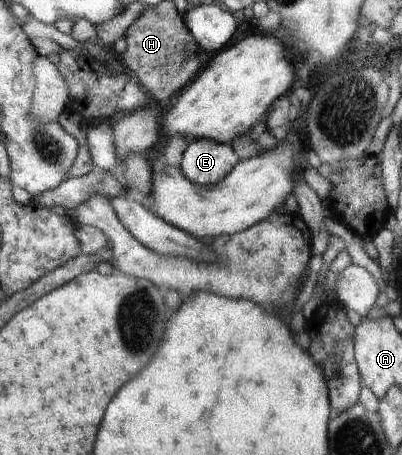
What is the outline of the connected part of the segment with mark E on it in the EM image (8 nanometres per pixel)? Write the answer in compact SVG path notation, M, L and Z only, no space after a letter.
M197 139L183 151L179 168L192 183L207 186L223 180L239 161L229 144Z

